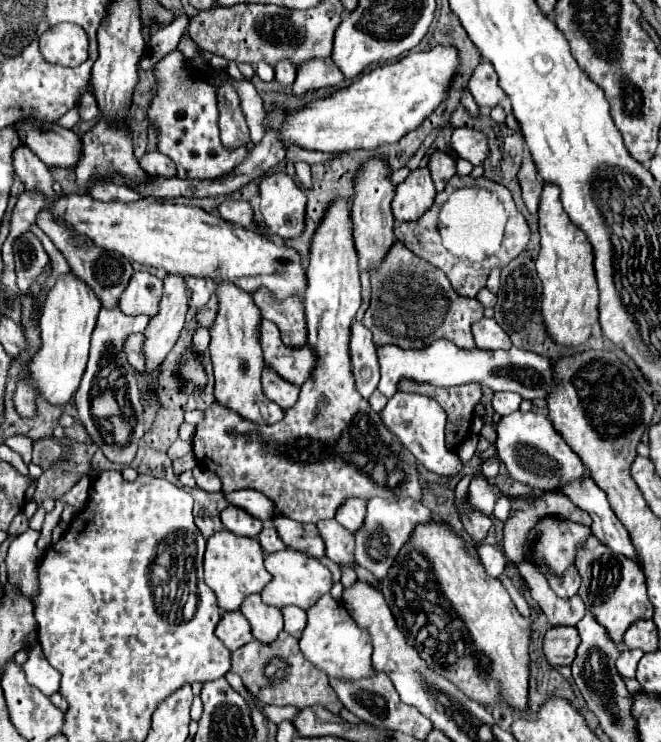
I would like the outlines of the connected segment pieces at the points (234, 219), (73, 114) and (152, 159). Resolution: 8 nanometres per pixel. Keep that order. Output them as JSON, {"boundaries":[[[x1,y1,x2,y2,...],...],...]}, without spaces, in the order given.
{"boundaries":[[[230,200,230,202,224,202,218,210,220,210,222,218,226,218,232,224,238,224,238,226,244,226,244,228,256,228,258,226,256,212,254,212,250,202]],[[80,100,78,101,78,104,74,106,74,108,70,109,66,114,64,114,60,118,60,127,70,129,80,121,80,116,78,112,79,105,80,105]],[[148,150,142,158,140,158,140,166,144,172,148,174,156,174,156,176,162,176,162,178,172,178,176,176,176,166,174,162,160,154,158,150]]]}

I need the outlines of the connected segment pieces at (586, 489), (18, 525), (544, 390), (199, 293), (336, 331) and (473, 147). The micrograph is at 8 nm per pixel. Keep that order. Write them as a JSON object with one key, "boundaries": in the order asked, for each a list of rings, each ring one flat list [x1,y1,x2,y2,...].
{"boundaries":[[[586,476,582,482,570,482,560,490,560,494,566,494,578,508,590,514,592,532,604,546,640,564,640,556,636,554,636,548,632,546,624,524,618,522,606,500,606,494,594,484,590,476]],[[20,512,20,514,12,520,12,524,10,524,10,528,8,528,8,536,18,536,18,534,24,532,24,530,28,530,28,520,26,520,26,516]],[[436,340,432,346,416,352,416,350,400,350,398,346,382,346,378,348,378,360,380,360,380,382,378,390,392,398,396,394,396,384,402,378,414,378,418,382,428,382,434,386,456,386,456,384,468,384,468,382,480,382,482,386,488,386,490,390,498,392,516,392,524,400,536,400,536,398,548,398,548,394,554,390,554,376,552,376,552,362,536,352,510,348,510,350,460,350,448,340]],[[190,276,190,278,186,278,186,286,188,286,188,304,194,308,202,308,210,298,206,280]],[[336,200,328,212,324,214,324,220,322,224,318,226,314,238,312,238,312,244,310,244,310,264,308,264,308,288,306,288,306,294,304,294,304,306,306,306,306,320,308,320,308,346,316,352,316,366,308,378,308,382,302,384,300,388,300,398,298,402,284,414,284,418,272,426,256,426,248,420,242,420,238,414,234,412,228,412,228,408,220,406,218,402,214,402,208,410,204,410,204,422,200,422,196,426,196,434,194,434,194,454,196,454,196,460,200,466,212,470,214,474,220,476,222,480,222,492,234,492,234,490,244,490,244,488,252,488,252,490,258,490,262,494,266,494,274,504,276,504,276,510,296,522,320,522,320,520,328,520,328,518,334,518,336,516,336,510,348,500,348,498,372,498,372,496,380,496,380,492,392,492,392,494,398,494,398,496,408,496,408,498,422,498,422,488,420,488,420,478,418,478,418,470,416,470,416,462,412,462,406,454,404,454,404,448,402,444,388,432,388,428,382,424,380,416,376,412,372,412,368,400,364,400,358,392,356,392,356,386,354,386,354,378,352,378,352,364,350,364,350,354,348,354,348,338,350,338,350,328,352,328,352,322,354,322,354,316,356,316,356,310,360,308,360,278,358,278,358,258,356,258,356,250,354,250,354,242,352,242,352,220,350,220,350,204,344,202,344,200]],[[462,126,462,128,454,128,454,134,452,134,452,140,450,140,450,146,454,148,454,152,472,162,474,166,482,164,482,160,486,158,488,154,488,144,486,144,486,136,474,128,468,128,468,126]]]}

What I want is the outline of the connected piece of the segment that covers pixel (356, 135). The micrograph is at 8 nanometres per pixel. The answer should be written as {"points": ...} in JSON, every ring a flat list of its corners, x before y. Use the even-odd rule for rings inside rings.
{"points":[[434,46,426,52,408,54,398,62,384,64,384,66,374,68,368,74,362,74,348,88,336,92,330,98,316,100,300,112,286,114,286,116,282,112,268,114,266,128,276,130,284,146,296,144,300,148,320,150,320,152,346,152,346,150,358,150,358,148,374,150,384,144,394,144,408,132,416,130,446,100,448,90,450,90,450,80,458,74,460,62,462,60,456,46]]}

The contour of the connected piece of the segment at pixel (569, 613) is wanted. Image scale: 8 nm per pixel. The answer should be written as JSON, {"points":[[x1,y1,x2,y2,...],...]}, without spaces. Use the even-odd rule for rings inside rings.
{"points":[[528,564,528,576,526,586,530,588,532,598,538,602,542,612,546,614,550,626,576,626,580,618,586,614,584,602,578,598,578,594,570,600,562,600,554,594,554,590,548,586,542,574,536,572,534,566]]}

